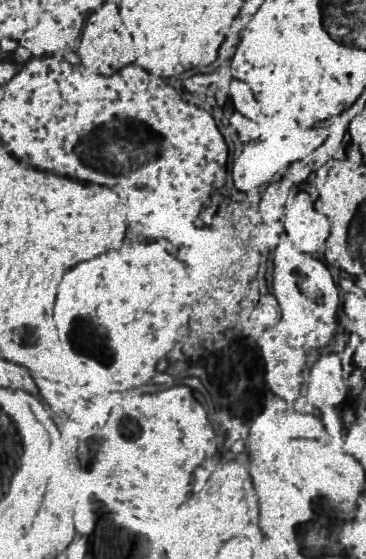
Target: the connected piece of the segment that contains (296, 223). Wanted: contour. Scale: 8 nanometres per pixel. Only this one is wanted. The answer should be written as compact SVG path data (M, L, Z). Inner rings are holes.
M298 194L286 210L286 232L294 246L306 254L318 254L330 236L330 222L314 206L308 194Z

